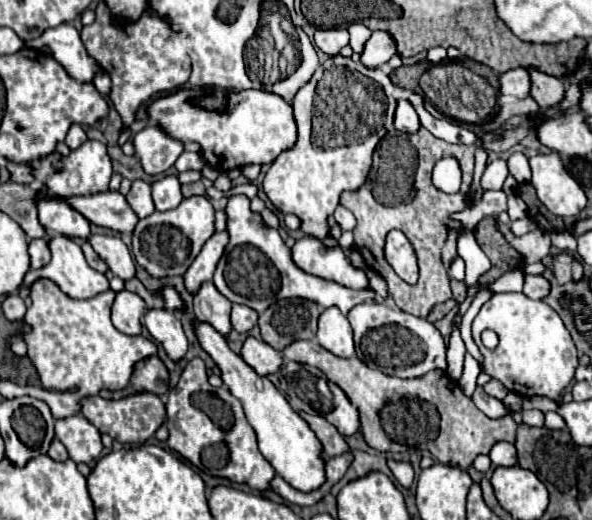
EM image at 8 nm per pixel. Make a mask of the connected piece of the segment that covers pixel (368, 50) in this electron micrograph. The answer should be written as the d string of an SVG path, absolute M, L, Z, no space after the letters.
M373 31L361 53L361 63L369 69L383 69L395 53L393 37L385 31Z

